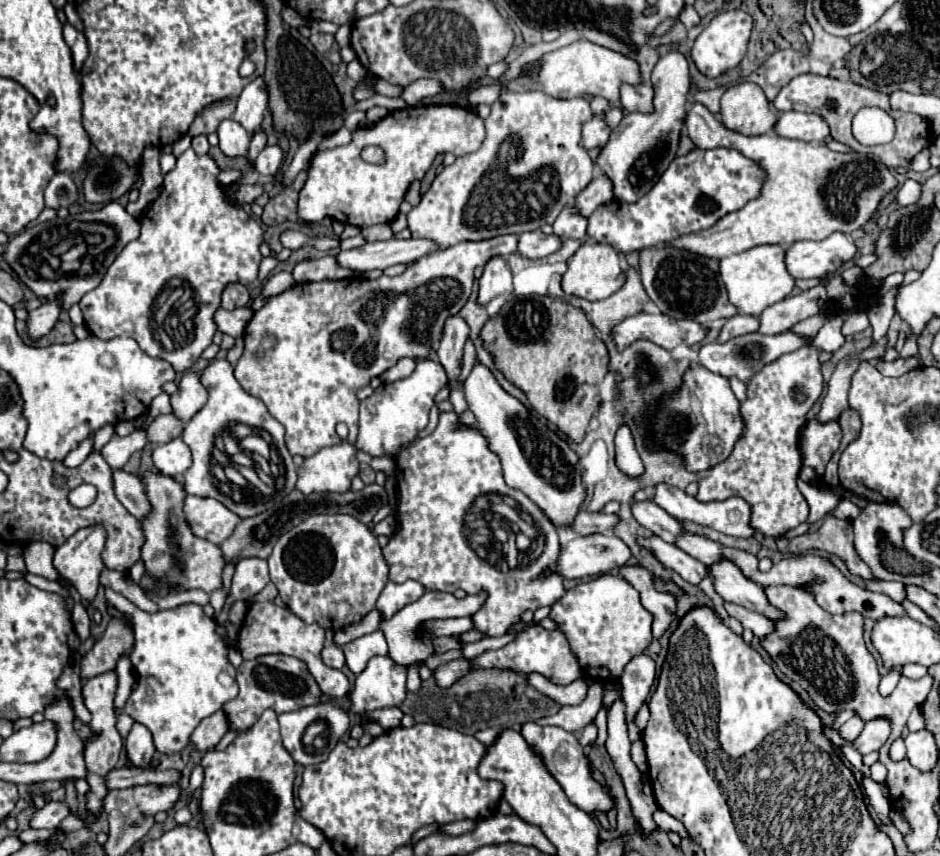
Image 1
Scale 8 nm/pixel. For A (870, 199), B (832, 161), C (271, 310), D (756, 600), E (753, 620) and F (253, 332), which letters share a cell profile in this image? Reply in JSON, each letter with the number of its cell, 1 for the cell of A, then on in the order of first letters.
{"A":1,"B":1,"C":2,"D":3,"E":4,"F":2}

